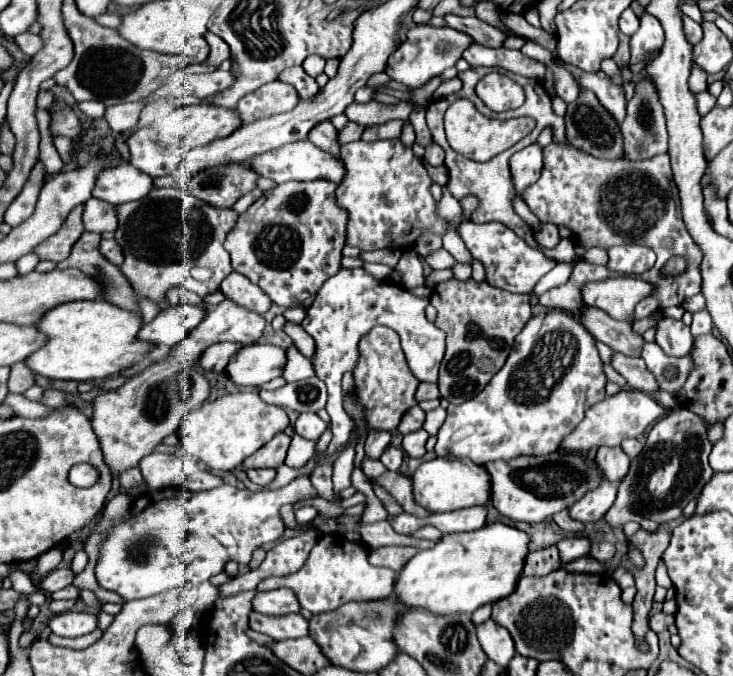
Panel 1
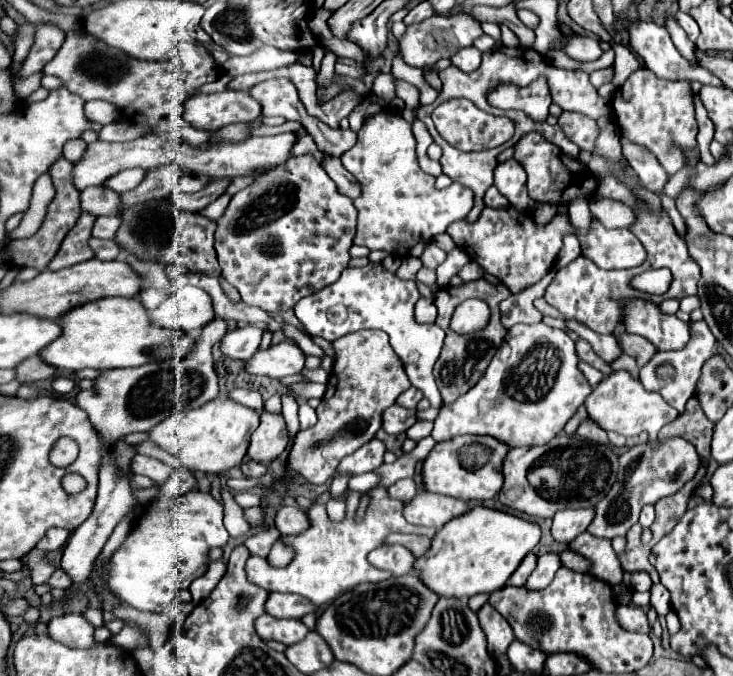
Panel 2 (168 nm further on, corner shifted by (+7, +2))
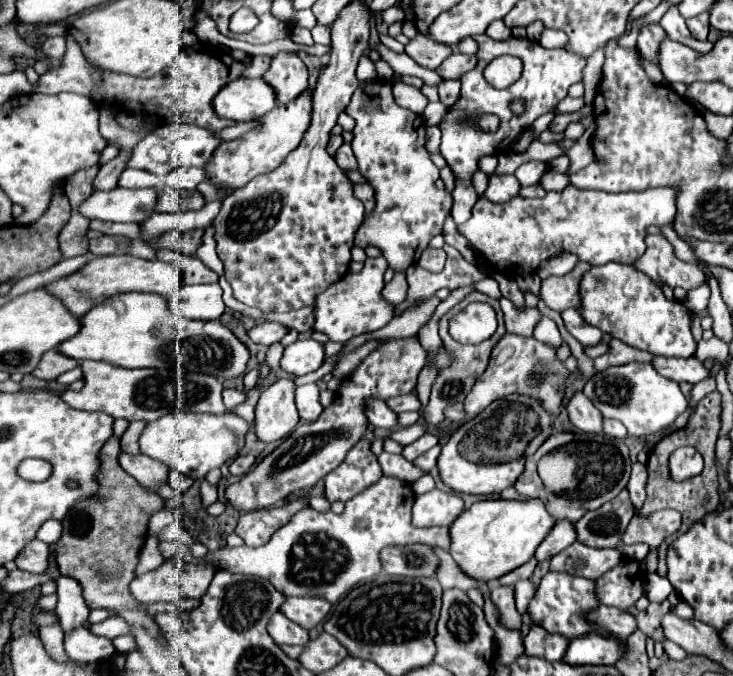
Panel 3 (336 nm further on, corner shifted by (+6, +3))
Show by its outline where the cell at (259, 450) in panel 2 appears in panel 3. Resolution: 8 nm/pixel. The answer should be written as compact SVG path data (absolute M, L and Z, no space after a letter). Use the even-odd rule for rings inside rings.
M280 378L262 392L256 408L256 434L260 440L280 440L296 428L298 410L294 392L296 384L292 378Z

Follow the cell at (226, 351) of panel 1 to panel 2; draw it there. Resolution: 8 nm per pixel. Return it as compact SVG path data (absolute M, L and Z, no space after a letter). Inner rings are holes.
M253 325L233 329L221 339L221 353L229 359L249 359L259 349L261 335L263 329Z

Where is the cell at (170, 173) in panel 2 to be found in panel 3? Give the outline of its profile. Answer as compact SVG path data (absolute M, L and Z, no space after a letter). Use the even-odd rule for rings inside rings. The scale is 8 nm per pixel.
M114 188L108 192L96 190L80 206L78 212L88 220L108 220L108 222L142 222L154 212L156 188L128 190Z

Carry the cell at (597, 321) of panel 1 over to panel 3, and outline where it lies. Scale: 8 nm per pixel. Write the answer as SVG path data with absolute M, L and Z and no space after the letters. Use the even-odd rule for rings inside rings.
M656 356L652 364L662 376L666 376L670 380L676 380L676 382L696 384L696 382L702 382L702 380L712 376L712 370L708 370L696 356L692 356L692 358Z

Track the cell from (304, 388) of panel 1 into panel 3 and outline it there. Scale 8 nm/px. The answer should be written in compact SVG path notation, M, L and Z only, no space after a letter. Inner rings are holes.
M226 388L226 390L222 390L222 398L224 398L224 406L228 408L228 410L232 410L234 406L238 406L240 402L244 402L244 392L240 392L240 390L232 390L232 388Z

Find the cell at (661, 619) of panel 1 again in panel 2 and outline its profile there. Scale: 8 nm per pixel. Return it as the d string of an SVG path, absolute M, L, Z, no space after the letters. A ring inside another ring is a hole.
M627 605L627 607L617 607L617 619L621 623L623 629L629 631L637 631L637 633L651 633L651 625L647 619L645 609L635 607L635 605Z

